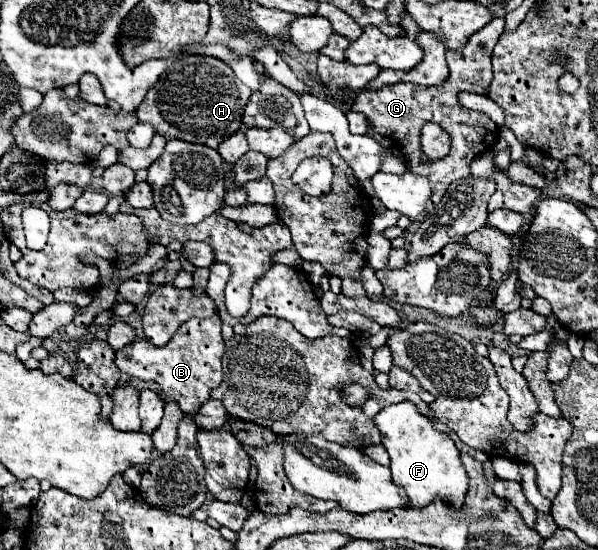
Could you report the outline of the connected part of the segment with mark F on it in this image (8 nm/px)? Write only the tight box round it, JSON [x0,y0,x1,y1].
[374,401,468,511]

